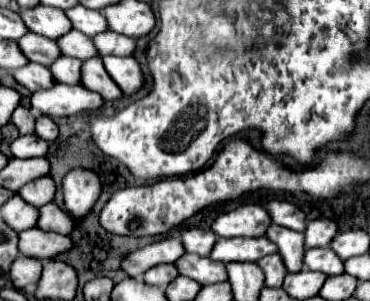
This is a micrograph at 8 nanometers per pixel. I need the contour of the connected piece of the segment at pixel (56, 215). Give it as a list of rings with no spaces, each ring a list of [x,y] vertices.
[[[55,203],[41,207],[39,213],[41,213],[41,217],[39,217],[37,227],[43,231],[55,231],[55,233],[69,235],[69,231],[73,231],[73,223],[77,223],[67,211],[59,209]]]

